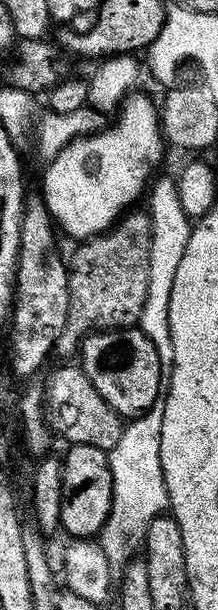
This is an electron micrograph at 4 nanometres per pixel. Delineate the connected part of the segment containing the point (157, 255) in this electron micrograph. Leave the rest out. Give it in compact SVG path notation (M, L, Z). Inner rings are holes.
M159 175L148 191L148 214L151 219L150 278L147 297L138 327L154 343L161 364L161 381L158 382L158 396L146 412L129 420L124 427L122 439L113 449L107 450L110 475L112 476L112 506L103 531L98 535L98 544L109 562L124 563L129 560L128 537L139 538L145 527L155 517L169 508L168 488L164 482L160 440L162 439L162 417L165 415L165 396L170 389L170 375L173 374L173 344L169 333L170 290L174 285L175 272L182 263L186 246L192 234L192 221L179 197L175 176Z

